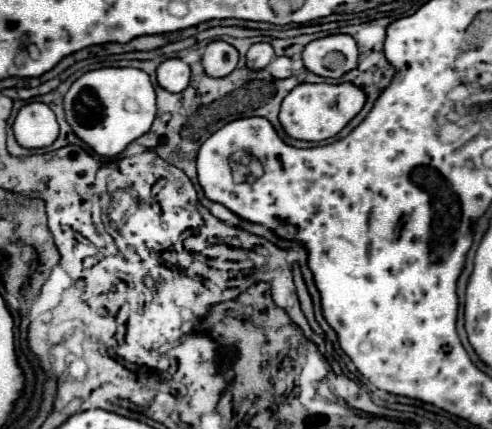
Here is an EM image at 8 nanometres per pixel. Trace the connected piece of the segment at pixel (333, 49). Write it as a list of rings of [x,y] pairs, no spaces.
[[[328,35],[310,41],[302,51],[302,59],[308,71],[320,77],[338,79],[356,67],[358,45],[350,35]]]

